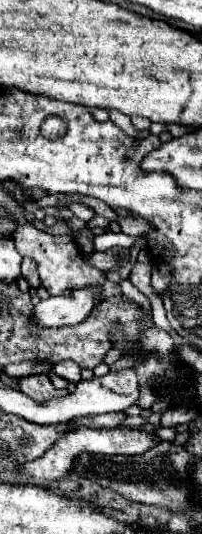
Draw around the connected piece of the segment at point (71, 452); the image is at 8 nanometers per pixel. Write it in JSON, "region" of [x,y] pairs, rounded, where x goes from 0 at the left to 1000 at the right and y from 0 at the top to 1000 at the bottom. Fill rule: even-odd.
{"region":[[[366,801],[366,805],[327,809],[307,820],[287,820],[267,828],[267,835],[198,861],[129,865],[99,873],[99,880],[139,884],[149,891],[168,891],[188,899],[297,899],[366,876],[366,861],[406,846],[436,846],[436,850],[703,850],[762,831],[782,831],[782,824],[752,813],[693,809],[663,801],[545,801],[545,805],[525,805],[525,801],[505,801],[505,805]]]}

